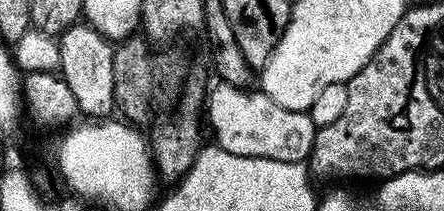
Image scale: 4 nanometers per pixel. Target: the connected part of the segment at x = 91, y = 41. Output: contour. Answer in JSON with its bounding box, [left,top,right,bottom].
[58,23,116,119]

